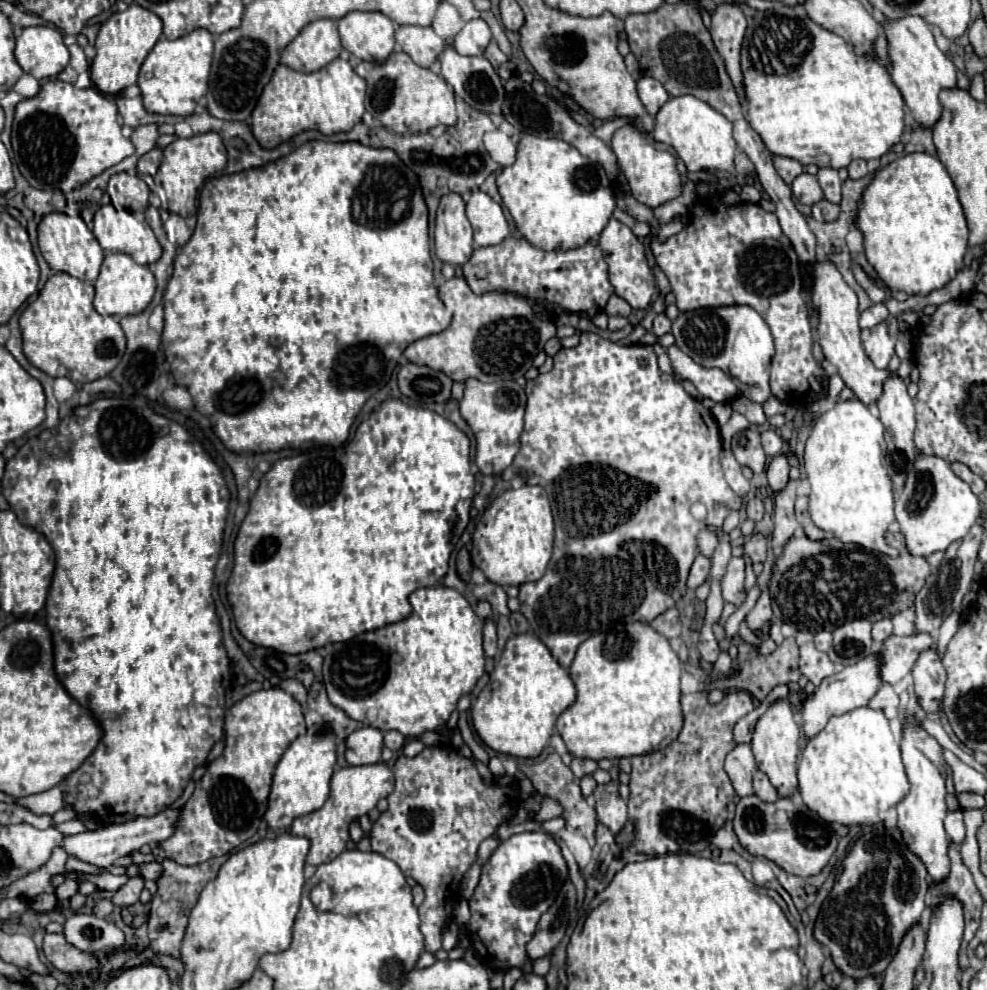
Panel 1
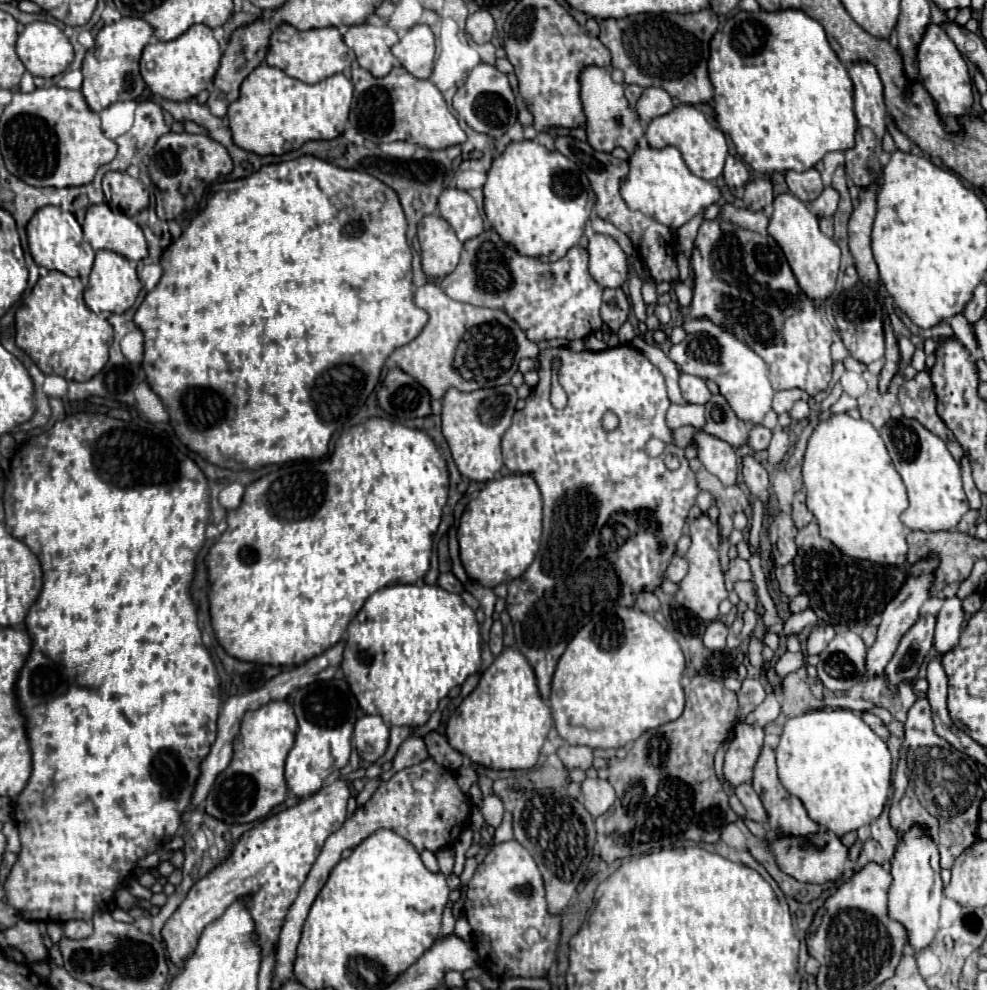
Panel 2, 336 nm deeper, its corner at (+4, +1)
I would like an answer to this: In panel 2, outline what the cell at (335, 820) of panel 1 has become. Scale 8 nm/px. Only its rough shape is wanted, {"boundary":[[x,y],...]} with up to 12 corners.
{"boundary":[[342,779],[264,819],[164,925],[182,967],[248,901],[262,955],[346,815]]}

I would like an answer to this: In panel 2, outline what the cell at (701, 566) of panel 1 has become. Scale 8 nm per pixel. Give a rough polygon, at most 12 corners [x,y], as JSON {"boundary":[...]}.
{"boundary":[[676,555],[670,561],[668,579],[680,583],[688,573],[688,561]]}

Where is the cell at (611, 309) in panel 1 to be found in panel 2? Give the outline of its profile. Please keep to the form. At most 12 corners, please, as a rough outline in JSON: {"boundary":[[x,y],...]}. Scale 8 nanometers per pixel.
{"boundary":[[604,289],[600,315],[612,333],[628,317],[622,289]]}

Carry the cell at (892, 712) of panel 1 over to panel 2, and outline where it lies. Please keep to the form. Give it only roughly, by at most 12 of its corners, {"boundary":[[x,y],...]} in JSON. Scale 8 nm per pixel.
{"boundary":[[862,713],[862,719],[878,733],[884,741],[888,739],[888,729],[880,717],[874,713]]}

